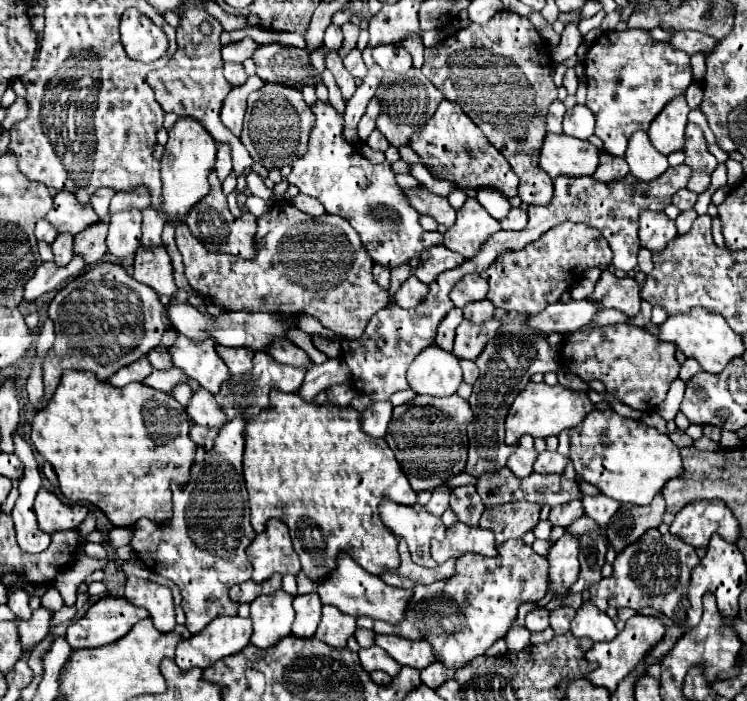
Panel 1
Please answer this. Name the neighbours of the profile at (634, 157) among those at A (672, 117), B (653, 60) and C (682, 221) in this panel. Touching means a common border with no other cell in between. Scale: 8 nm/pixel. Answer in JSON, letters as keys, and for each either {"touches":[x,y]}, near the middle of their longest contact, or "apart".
{"A":{"touches":[654,146]},"B":{"touches":[631,137]},"C":"apart"}

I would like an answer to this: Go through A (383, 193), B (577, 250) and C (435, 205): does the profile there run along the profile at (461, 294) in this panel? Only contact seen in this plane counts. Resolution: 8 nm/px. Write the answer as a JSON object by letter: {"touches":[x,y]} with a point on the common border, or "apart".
{"A":"apart","B":{"touches":[487,282]},"C":"apart"}

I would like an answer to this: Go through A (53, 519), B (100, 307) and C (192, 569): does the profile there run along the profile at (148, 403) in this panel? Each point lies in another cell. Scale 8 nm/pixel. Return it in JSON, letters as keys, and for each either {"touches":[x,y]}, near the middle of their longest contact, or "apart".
{"A":{"touches":[68,501]},"B":{"touches":[75,369]},"C":{"touches":[170,499]}}

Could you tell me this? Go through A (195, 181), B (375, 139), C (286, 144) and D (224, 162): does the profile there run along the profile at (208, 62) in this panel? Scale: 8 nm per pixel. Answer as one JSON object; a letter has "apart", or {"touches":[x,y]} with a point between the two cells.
{"A":{"touches":[202,125]},"B":"apart","C":{"touches":[246,149]},"D":{"touches":[230,152]}}

